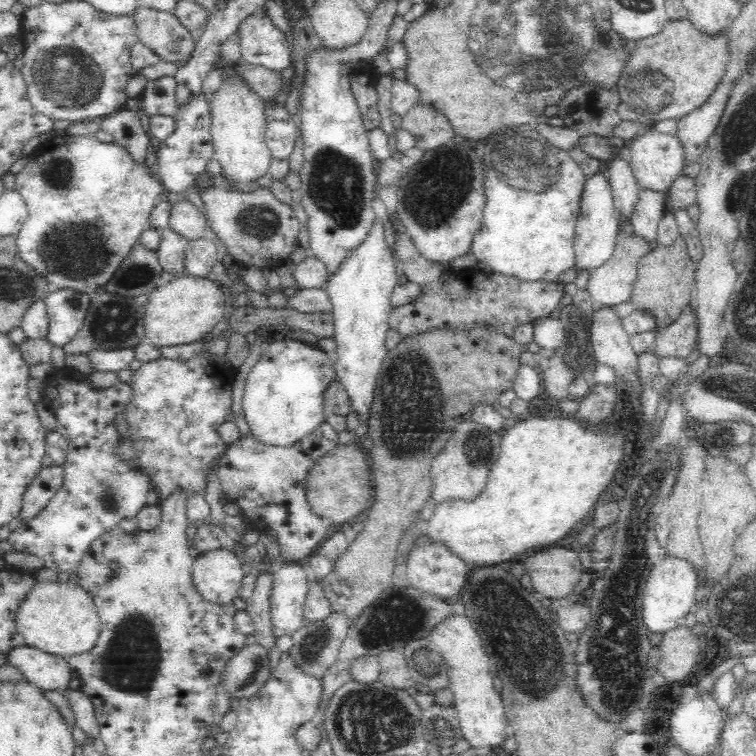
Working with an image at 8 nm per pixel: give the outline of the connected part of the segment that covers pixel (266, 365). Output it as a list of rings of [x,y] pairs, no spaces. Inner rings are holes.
[[[295,336],[272,341],[246,379],[243,410],[246,423],[260,443],[293,446],[326,420],[323,400],[326,388],[336,379],[334,357]]]

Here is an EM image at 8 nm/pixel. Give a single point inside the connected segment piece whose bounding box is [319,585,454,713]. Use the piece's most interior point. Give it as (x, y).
(398, 615)

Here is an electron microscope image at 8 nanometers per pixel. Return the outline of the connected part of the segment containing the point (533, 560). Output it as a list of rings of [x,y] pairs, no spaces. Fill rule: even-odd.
[[[546,547],[526,558],[525,572],[530,576],[534,590],[547,599],[561,599],[574,593],[585,574],[576,548]]]

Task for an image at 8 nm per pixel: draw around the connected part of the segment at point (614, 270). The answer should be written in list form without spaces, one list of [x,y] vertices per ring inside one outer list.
[[[623,231],[620,232],[613,255],[601,267],[589,274],[586,289],[597,305],[611,307],[615,304],[626,302],[631,298],[633,286],[637,279],[639,260],[651,251],[648,243],[648,240],[636,234],[629,236]]]

